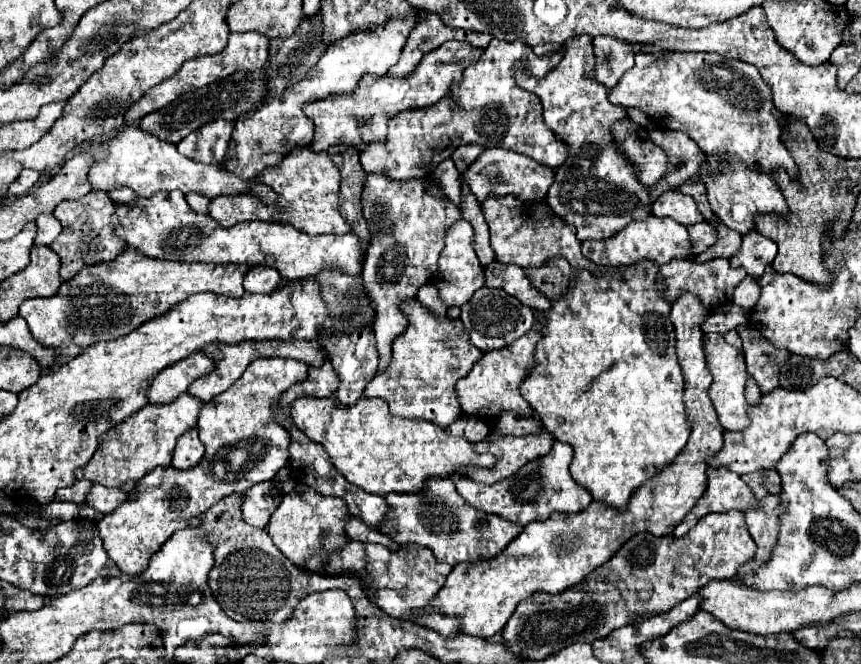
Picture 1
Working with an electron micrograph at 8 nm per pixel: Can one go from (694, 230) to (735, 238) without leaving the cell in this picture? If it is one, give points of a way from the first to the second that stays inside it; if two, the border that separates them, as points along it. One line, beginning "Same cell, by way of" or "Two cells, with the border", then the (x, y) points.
Two cells, with the border (694, 256), (704, 253), (717, 242), (718, 231), (715, 225), (713, 225), (713, 221)

